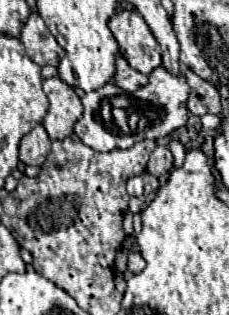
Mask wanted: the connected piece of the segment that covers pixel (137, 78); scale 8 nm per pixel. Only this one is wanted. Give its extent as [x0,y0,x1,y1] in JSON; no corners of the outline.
[113,58,147,92]

